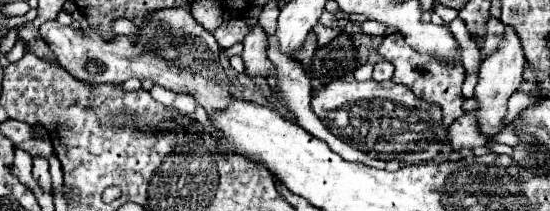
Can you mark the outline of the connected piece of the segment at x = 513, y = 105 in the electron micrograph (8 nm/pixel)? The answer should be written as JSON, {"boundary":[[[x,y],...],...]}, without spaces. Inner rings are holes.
{"boundary":[[[514,93],[508,100],[508,113],[504,117],[504,125],[510,125],[518,116],[518,111],[534,103],[534,99],[533,93]]]}

